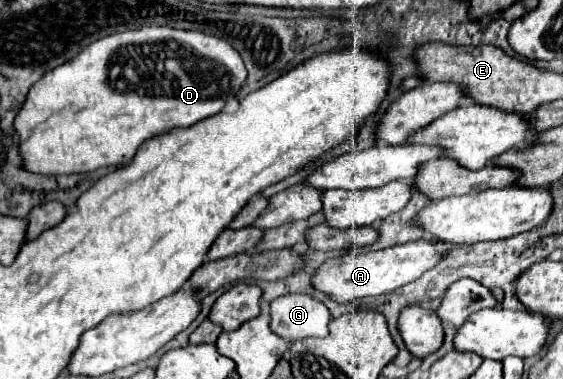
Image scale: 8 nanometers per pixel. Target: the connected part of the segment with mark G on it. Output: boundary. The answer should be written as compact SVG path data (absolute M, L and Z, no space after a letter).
M306 293L282 295L270 303L270 329L288 341L328 335L330 317L328 307Z

